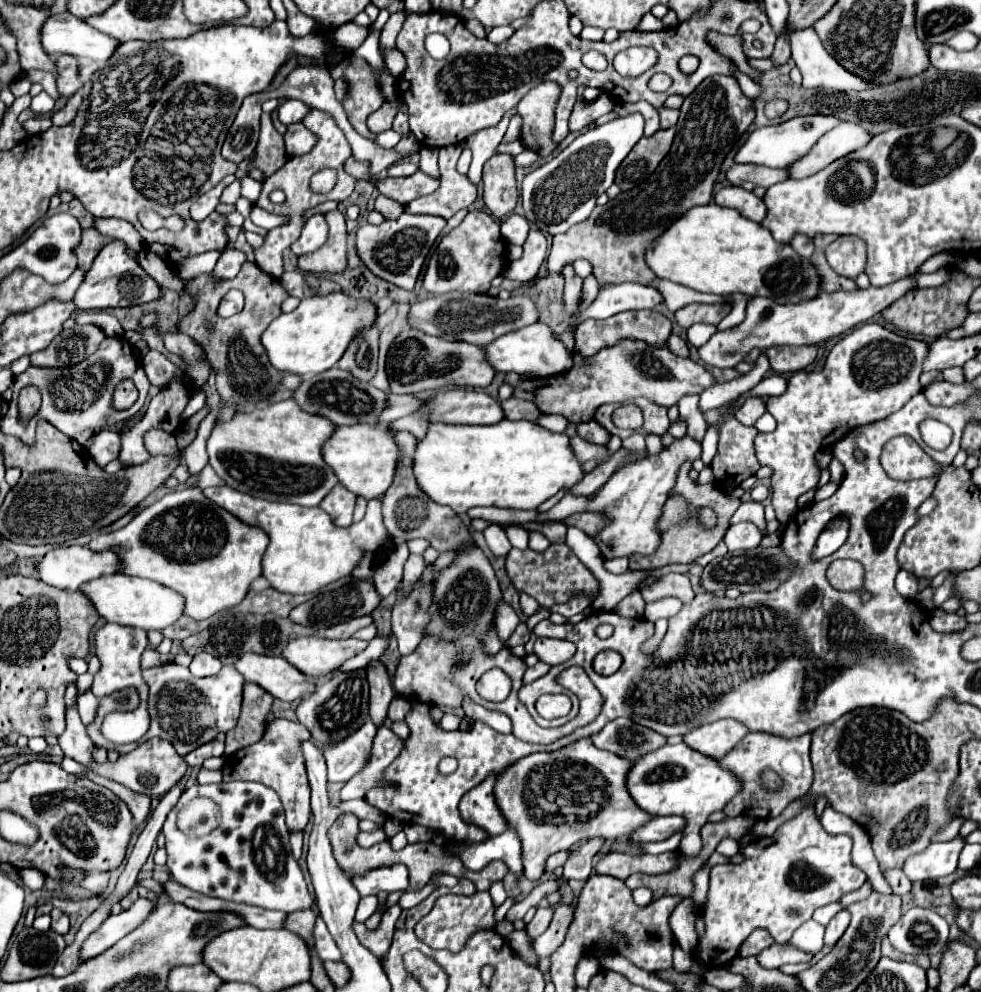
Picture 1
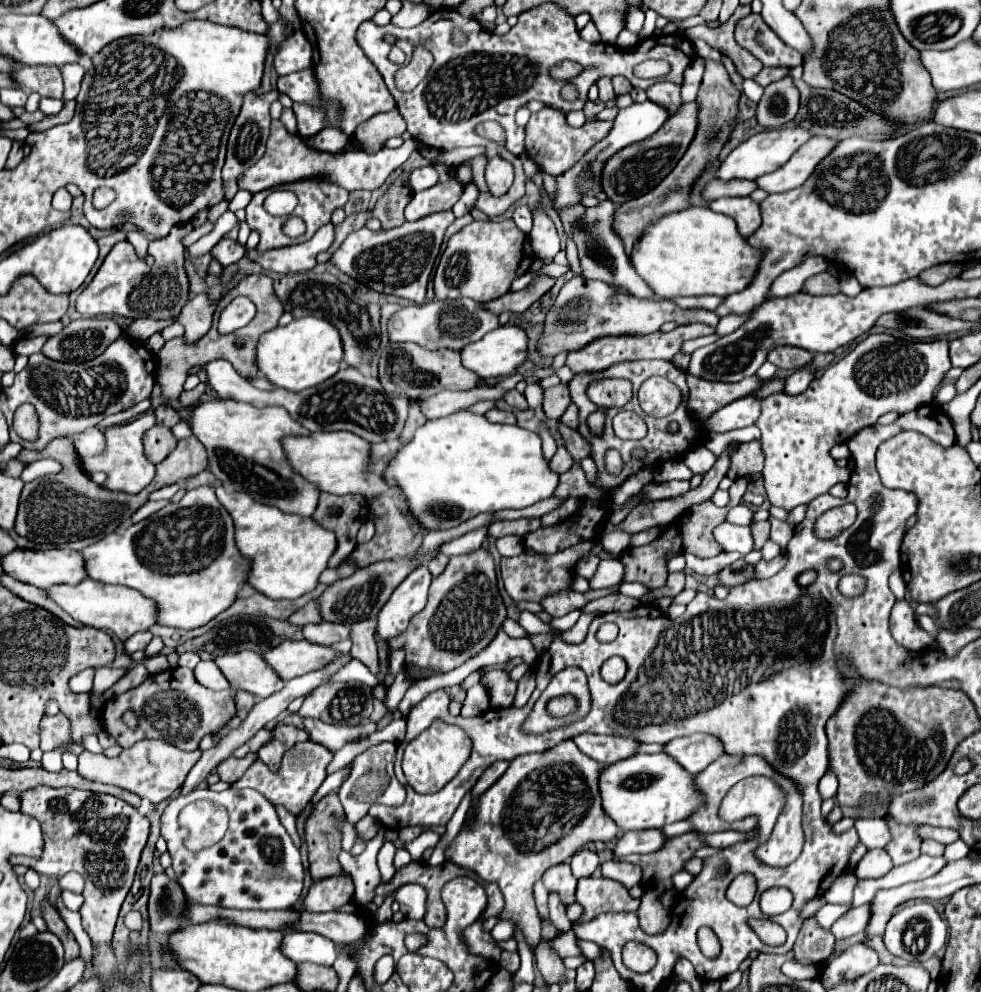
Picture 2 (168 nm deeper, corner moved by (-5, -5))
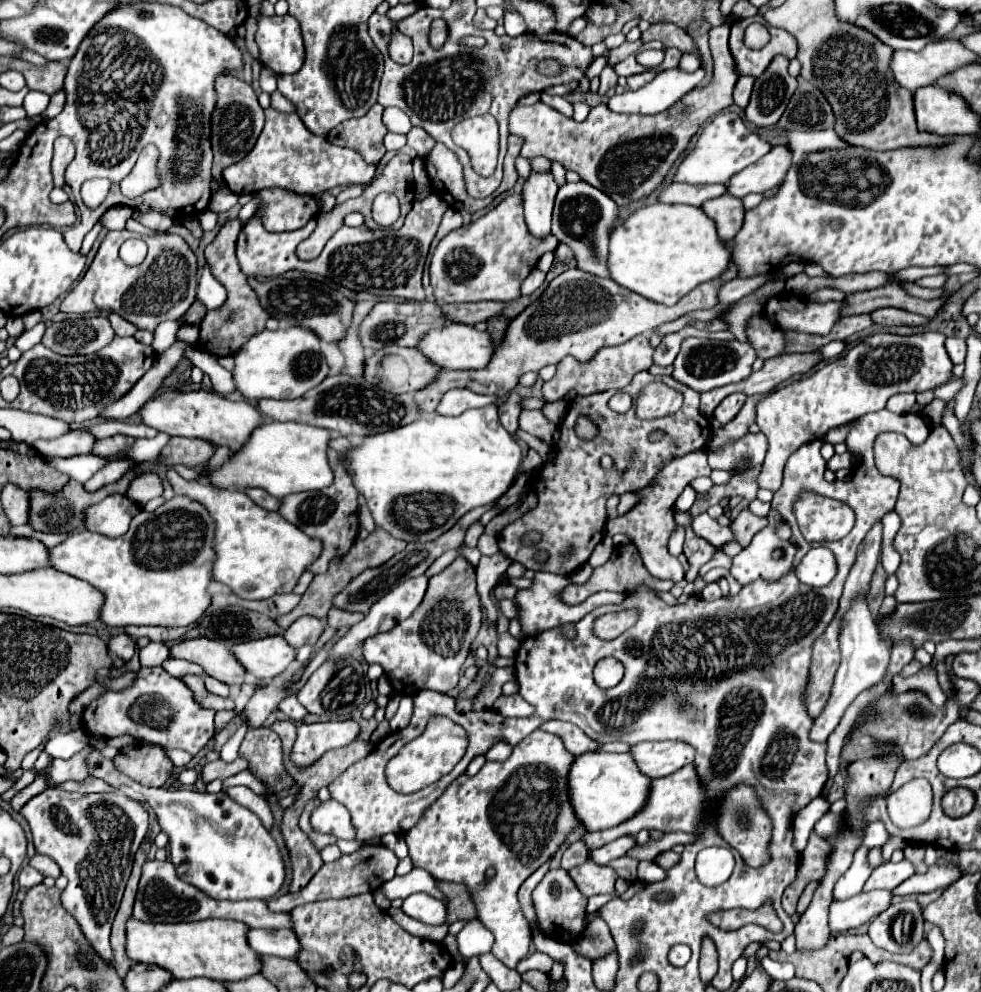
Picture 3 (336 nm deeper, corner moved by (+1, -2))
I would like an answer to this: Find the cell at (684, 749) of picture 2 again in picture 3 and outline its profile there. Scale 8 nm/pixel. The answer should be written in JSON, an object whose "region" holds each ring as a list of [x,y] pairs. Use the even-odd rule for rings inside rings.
{"region":[[[649,741],[639,743],[631,749],[641,773],[649,777],[667,777],[687,763],[693,763],[695,753],[693,747],[681,741]]]}

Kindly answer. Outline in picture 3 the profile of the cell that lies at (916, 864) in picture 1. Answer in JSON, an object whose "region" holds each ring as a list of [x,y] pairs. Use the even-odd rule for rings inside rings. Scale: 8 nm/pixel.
{"region":[[[903,859],[899,863],[883,863],[881,867],[877,867],[871,877],[865,883],[865,891],[873,891],[873,889],[895,889],[899,883],[903,883],[905,879],[909,879],[915,873],[915,867],[911,861]]]}

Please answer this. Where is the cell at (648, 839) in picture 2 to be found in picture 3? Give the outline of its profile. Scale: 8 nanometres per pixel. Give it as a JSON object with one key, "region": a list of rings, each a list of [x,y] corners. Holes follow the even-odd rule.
{"region":[[[623,835],[621,839],[615,839],[615,841],[611,841],[611,843],[605,843],[605,845],[599,847],[599,849],[595,849],[595,851],[591,853],[591,857],[593,857],[593,861],[595,861],[597,865],[607,865],[609,861],[613,861],[613,859],[617,859],[617,857],[623,857],[629,849],[633,849],[633,845],[637,845],[637,843],[635,843],[635,837]]]}

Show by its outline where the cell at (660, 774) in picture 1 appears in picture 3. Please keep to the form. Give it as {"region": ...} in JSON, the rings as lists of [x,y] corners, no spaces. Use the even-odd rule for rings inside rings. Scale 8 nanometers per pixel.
{"region":[[[585,753],[575,759],[569,771],[571,803],[587,831],[611,829],[637,815],[649,801],[649,783],[651,779],[637,771],[637,763],[629,753]]]}

